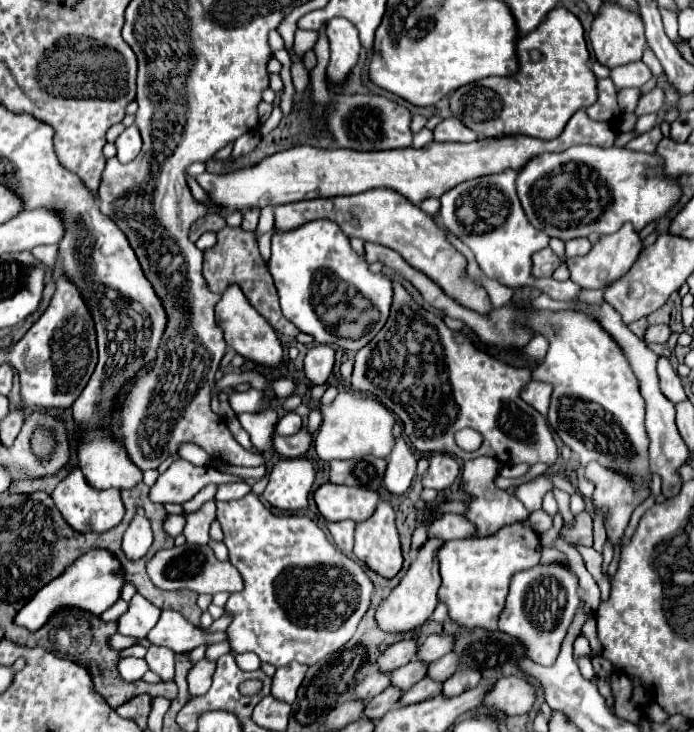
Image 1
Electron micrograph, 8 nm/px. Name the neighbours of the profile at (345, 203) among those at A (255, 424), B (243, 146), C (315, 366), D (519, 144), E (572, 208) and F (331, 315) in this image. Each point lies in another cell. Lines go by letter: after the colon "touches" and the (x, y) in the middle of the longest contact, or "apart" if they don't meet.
A: apart
B: apart
C: apart
D: touches (352, 194)
E: apart
F: touches (316, 220)

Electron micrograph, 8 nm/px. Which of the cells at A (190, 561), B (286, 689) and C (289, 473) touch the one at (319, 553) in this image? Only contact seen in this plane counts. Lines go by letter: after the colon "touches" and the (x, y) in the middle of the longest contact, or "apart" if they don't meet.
A: touches (239, 573)
B: touches (291, 663)
C: touches (264, 502)

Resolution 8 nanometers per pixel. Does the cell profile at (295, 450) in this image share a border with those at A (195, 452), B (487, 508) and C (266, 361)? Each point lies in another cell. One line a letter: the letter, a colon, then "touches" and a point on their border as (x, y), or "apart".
A: apart
B: apart
C: apart

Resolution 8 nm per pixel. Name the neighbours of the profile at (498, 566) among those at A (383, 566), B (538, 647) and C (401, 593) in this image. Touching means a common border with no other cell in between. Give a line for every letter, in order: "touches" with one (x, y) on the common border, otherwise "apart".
A: apart
B: touches (508, 592)
C: touches (439, 571)

